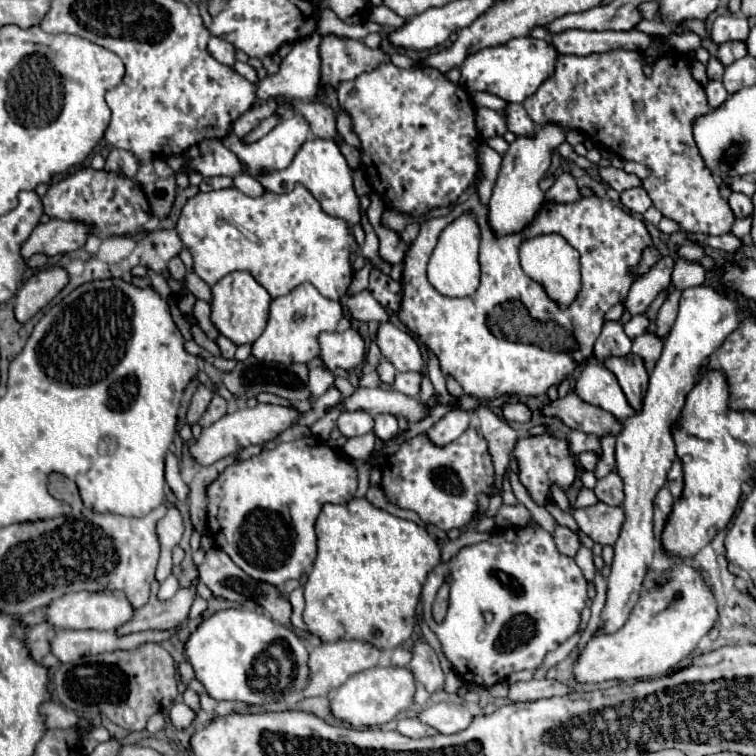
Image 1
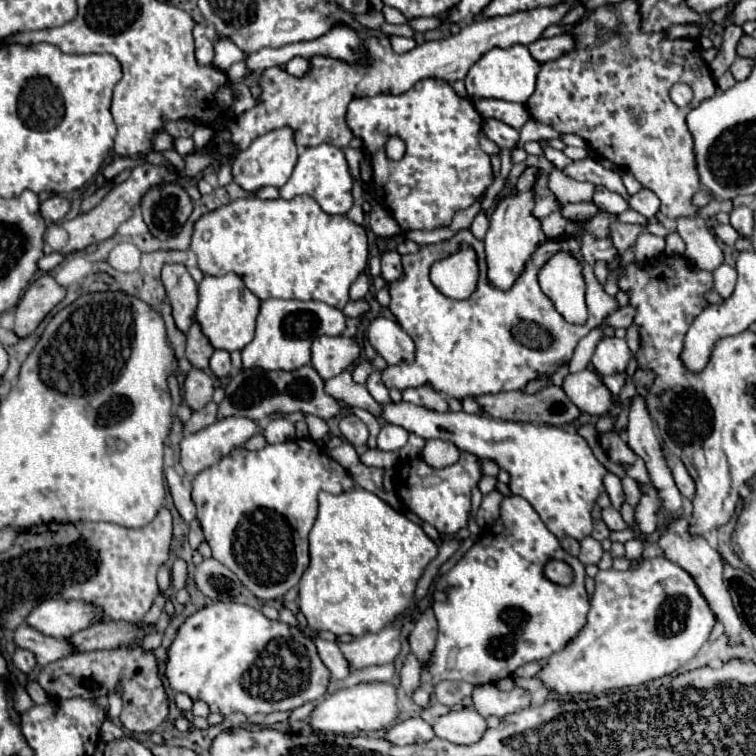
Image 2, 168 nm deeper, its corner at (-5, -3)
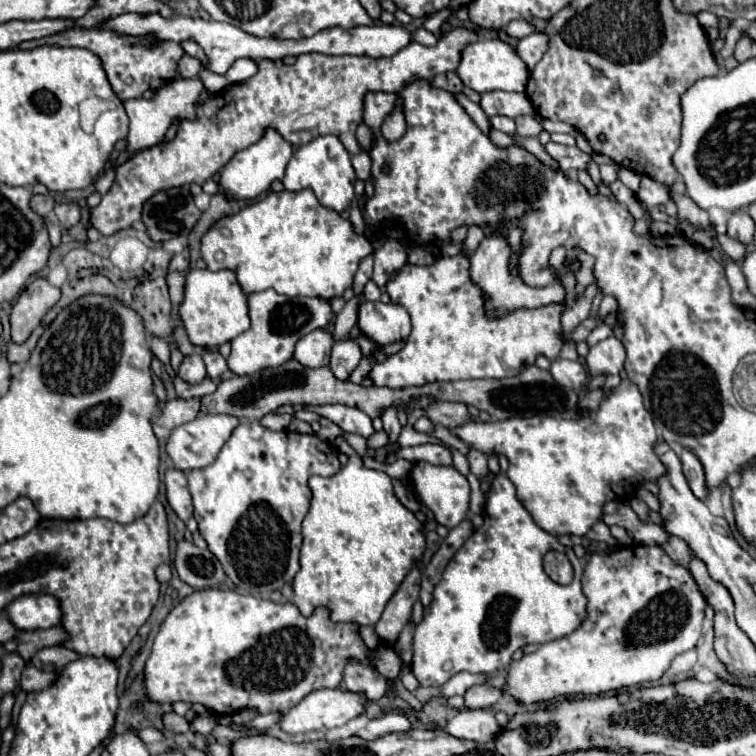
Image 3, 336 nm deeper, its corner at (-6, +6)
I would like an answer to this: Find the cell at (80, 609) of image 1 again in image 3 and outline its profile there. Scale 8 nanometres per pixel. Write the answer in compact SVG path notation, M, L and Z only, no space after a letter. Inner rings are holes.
M50 593L18 597L12 605L8 605L8 615L20 631L36 631L62 625L60 601L56 601L56 597Z

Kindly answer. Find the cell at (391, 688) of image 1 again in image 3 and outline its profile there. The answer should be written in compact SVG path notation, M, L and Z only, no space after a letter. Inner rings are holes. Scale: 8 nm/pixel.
M342 687L336 689L318 689L308 693L296 707L282 715L280 727L286 733L304 733L304 731L326 731L332 727L342 727L348 721L360 717L366 711L366 697L364 693L354 693Z

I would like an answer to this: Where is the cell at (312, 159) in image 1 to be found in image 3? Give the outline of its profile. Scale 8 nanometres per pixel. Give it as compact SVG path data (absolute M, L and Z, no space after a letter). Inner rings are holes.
M332 135L316 137L308 145L298 147L294 151L294 155L286 167L286 175L282 179L282 183L288 191L300 191L304 187L310 187L324 207L336 209L338 213L350 207L350 201L354 197L354 181L356 181L356 173L350 163L350 153L344 149L340 139L332 137Z

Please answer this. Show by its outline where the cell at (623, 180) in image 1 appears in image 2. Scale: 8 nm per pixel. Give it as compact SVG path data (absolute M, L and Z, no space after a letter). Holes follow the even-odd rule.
M583 158L583 160L577 160L577 162L571 162L569 166L563 168L563 172L575 180L587 180L587 182L593 182L597 186L605 186L609 188L611 192L617 192L617 194L625 194L625 186L621 182L621 176L615 172L615 170L607 170L603 168L597 160L593 158Z

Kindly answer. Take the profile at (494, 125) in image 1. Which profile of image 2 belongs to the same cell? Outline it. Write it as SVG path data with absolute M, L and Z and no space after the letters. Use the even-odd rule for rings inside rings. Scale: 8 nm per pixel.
M485 120L483 122L483 132L487 134L489 140L493 140L499 148L515 148L519 142L519 132L499 120Z

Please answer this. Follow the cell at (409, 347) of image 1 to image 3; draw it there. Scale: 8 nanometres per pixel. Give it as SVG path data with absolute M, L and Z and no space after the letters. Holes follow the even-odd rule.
M362 301L358 309L358 325L364 335L378 345L404 341L410 335L410 315L404 307L382 301Z

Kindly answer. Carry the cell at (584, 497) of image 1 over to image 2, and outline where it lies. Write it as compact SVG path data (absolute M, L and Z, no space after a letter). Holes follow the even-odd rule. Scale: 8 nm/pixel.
M613 506L603 510L603 522L609 526L609 530L625 530L625 528L629 528L627 522L621 518L621 514Z

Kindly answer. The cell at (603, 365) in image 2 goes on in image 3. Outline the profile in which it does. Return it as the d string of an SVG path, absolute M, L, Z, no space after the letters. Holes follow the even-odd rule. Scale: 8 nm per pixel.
M614 335L590 347L590 353L586 357L588 371L592 377L594 375L618 375L624 369L624 361L626 361L624 345Z

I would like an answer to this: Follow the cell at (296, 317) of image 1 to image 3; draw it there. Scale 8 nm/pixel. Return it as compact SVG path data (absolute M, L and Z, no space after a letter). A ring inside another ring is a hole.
M274 289L248 295L252 327L232 339L228 369L236 375L248 375L266 367L280 367L294 355L294 345L314 329L324 329L334 319L332 305L320 297L286 297Z

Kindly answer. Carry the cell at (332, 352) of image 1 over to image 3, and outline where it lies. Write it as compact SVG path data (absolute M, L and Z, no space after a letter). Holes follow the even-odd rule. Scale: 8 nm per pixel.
M316 329L296 343L294 359L308 367L324 367L330 363L330 351L334 347L334 337L326 329Z

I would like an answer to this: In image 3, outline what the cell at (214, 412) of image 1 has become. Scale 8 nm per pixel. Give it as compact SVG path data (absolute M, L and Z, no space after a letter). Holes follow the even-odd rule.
M194 397L190 401L184 401L184 399L174 399L174 401L168 401L166 407L162 409L162 415L158 419L158 423L162 427L168 427L168 429L174 429L178 425L184 425L192 419L196 419L200 413L200 399Z

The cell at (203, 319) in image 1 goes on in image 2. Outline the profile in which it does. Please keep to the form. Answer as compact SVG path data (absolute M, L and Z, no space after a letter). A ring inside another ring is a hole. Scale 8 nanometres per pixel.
M193 324L185 336L187 336L187 348L185 348L187 360L189 360L195 368L205 370L205 368L209 366L209 358L211 358L211 354L213 354L213 346L211 346L209 340L203 336L199 324Z

